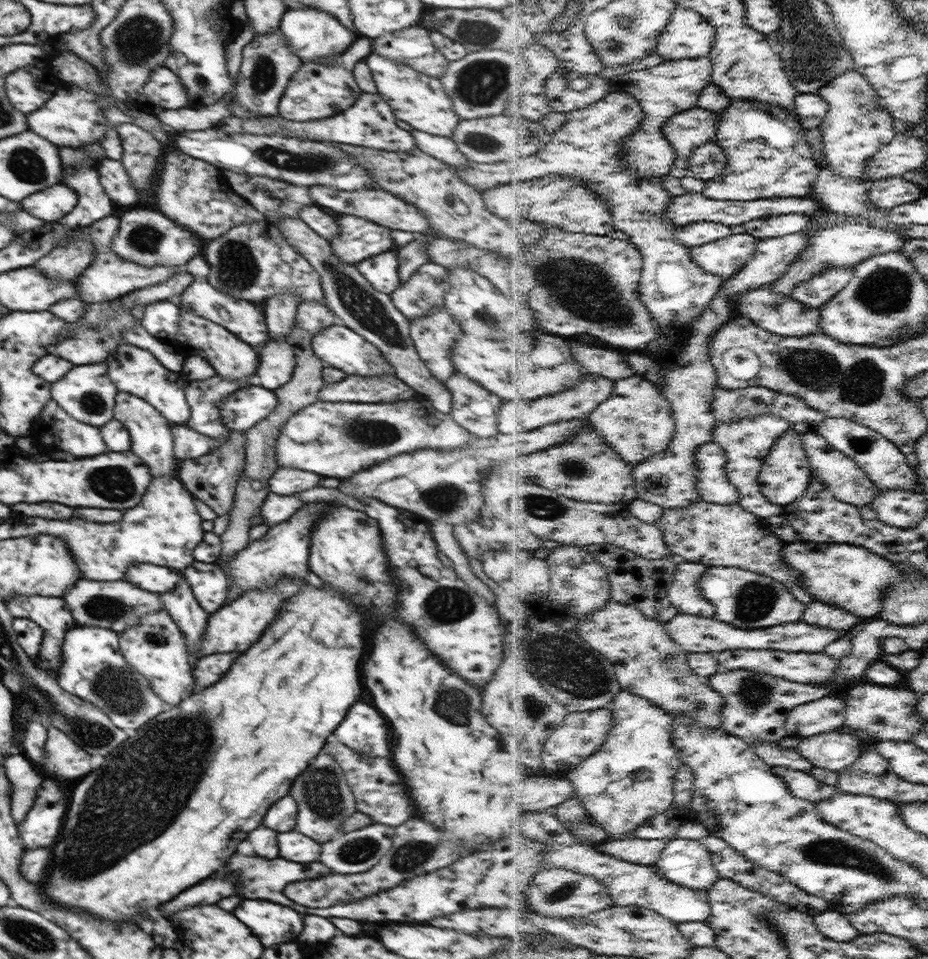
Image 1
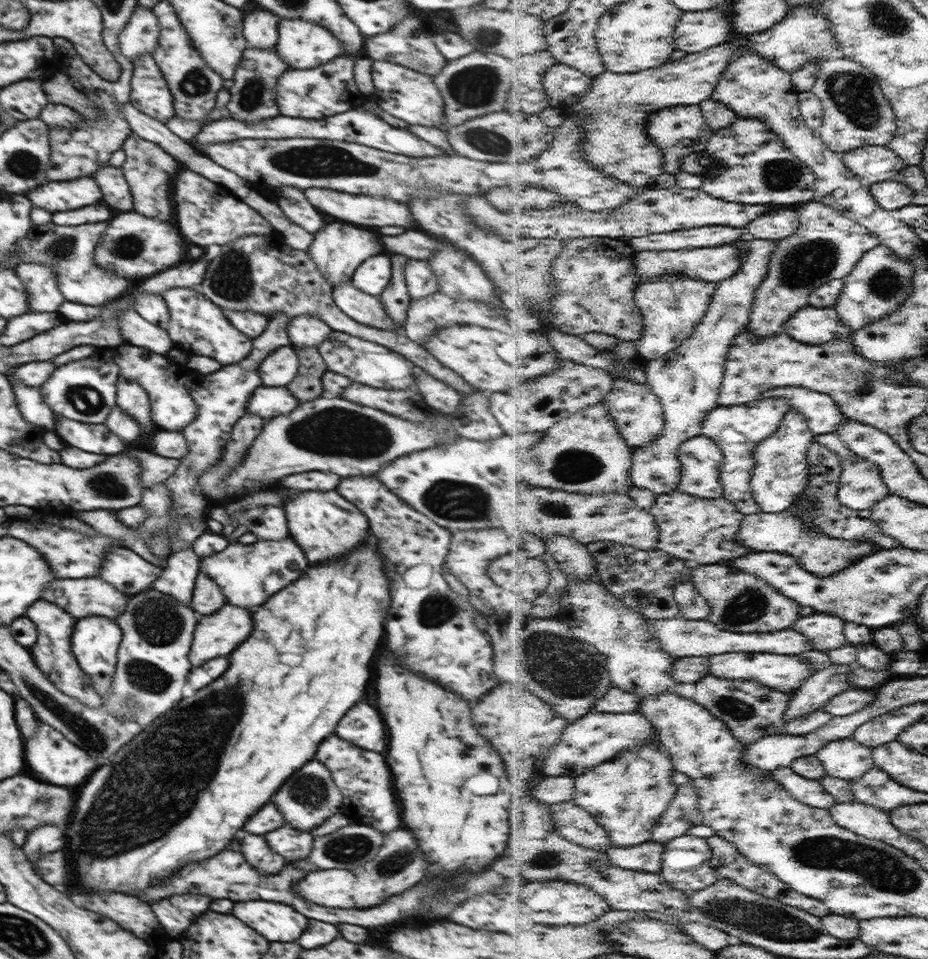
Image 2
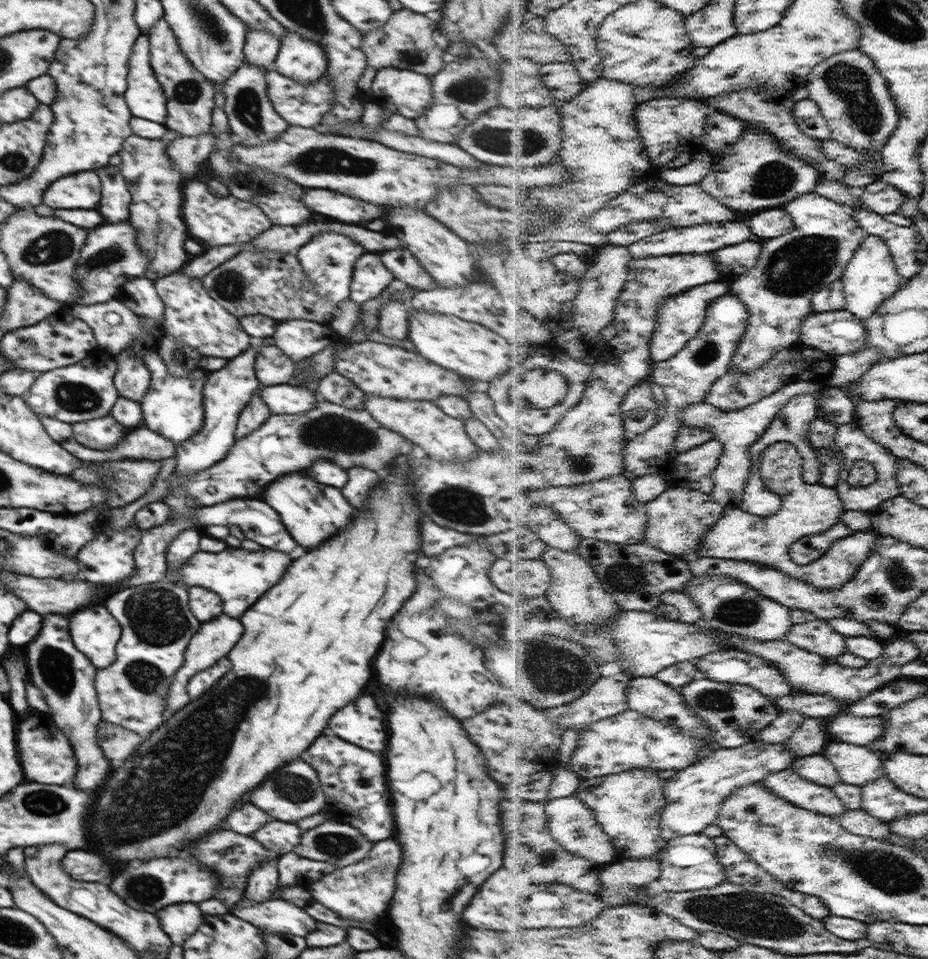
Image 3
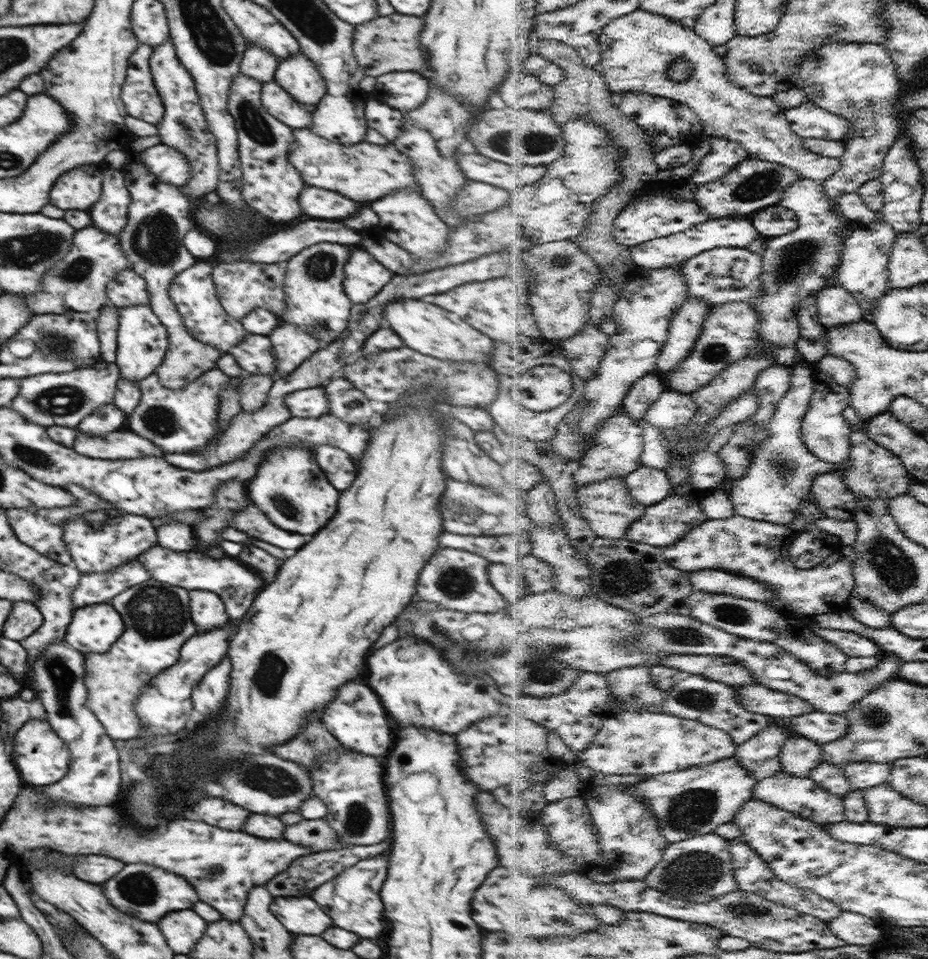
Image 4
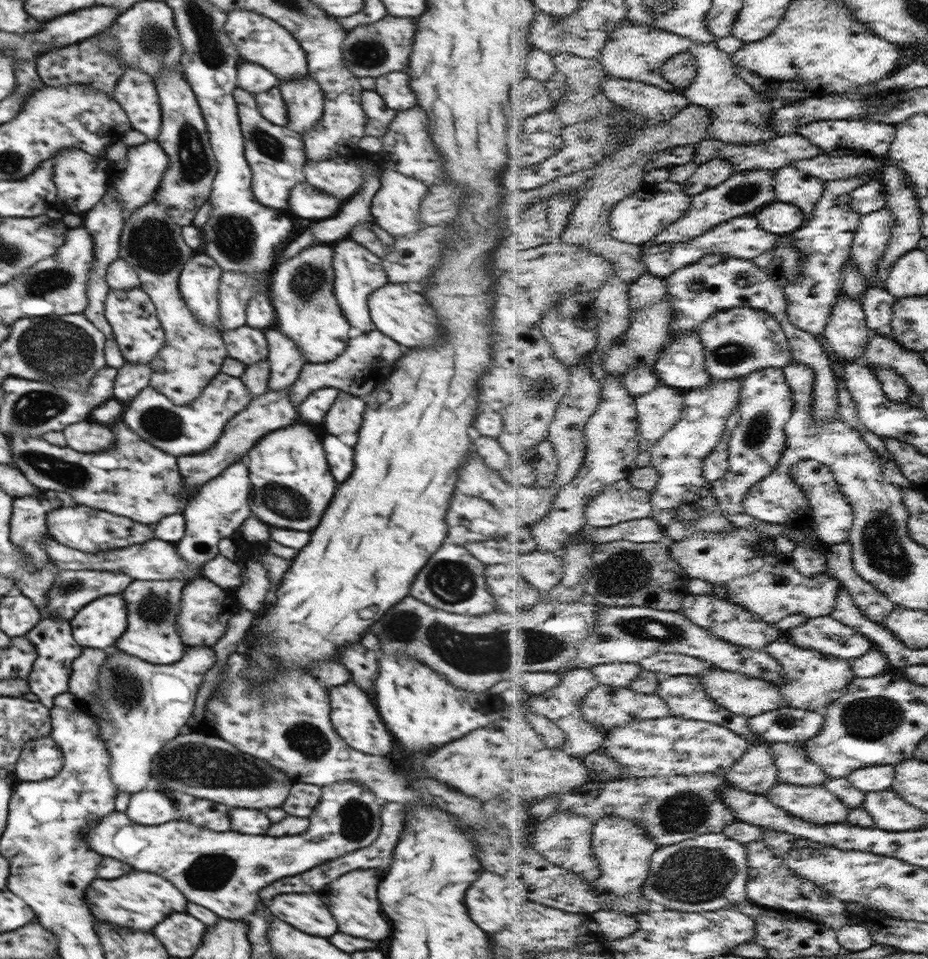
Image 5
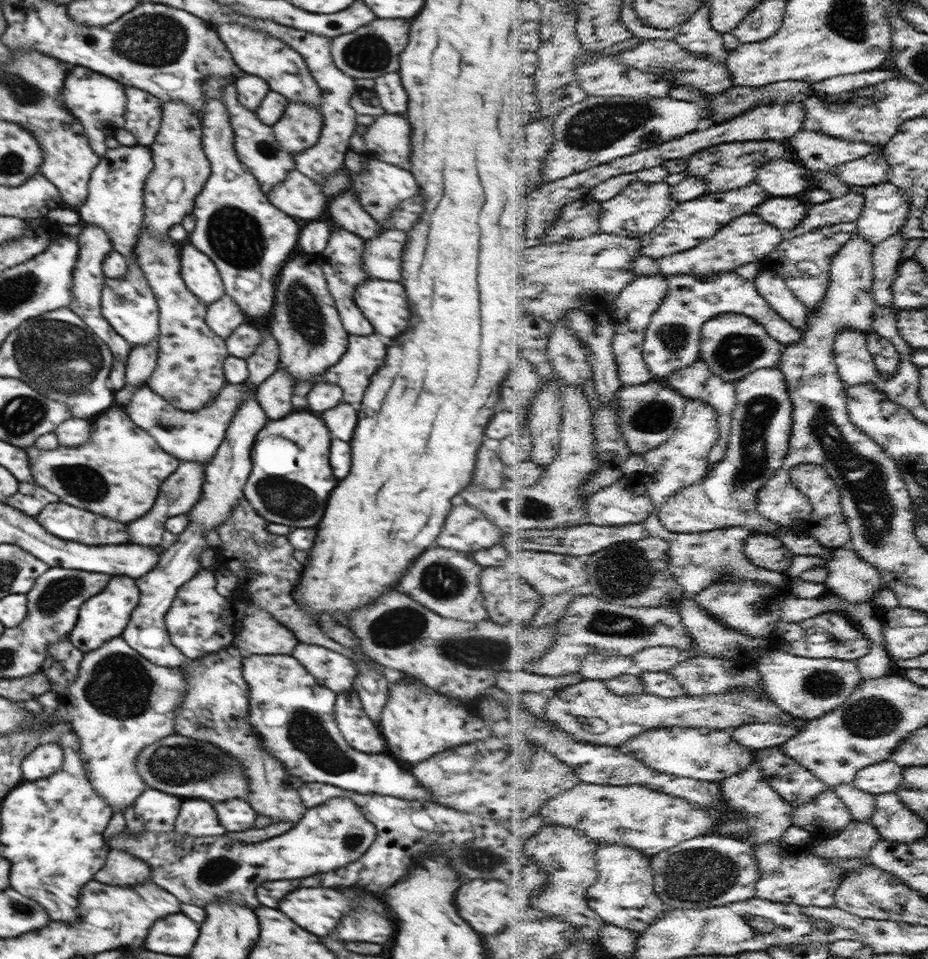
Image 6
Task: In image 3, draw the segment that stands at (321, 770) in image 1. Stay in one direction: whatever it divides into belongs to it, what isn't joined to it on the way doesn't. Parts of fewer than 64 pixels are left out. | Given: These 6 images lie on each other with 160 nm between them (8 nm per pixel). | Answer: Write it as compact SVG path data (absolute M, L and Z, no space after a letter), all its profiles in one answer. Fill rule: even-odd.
M300 758L284 764L282 768L278 767L274 774L270 774L270 778L266 778L248 794L248 802L252 802L276 820L289 823L295 823L311 814L318 814L322 807L327 806L327 798L317 772L313 766ZM264 800L268 800L270 804L264 804Z

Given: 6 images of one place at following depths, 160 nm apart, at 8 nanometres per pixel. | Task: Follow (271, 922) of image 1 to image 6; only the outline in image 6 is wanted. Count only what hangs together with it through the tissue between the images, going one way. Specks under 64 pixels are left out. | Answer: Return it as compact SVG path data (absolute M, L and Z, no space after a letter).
M300 888L290 892L280 910L298 926L316 936L326 936L336 928L338 918L354 908L354 900L340 896L332 888Z

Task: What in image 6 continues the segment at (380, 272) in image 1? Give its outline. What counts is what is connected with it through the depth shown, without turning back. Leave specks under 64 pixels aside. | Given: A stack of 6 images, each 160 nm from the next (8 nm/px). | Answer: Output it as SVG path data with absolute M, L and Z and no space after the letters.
M332 226L332 234L330 234L330 240L324 250L320 253L322 262L320 263L320 269L324 273L328 291L334 297L335 307L337 308L340 320L342 321L344 330L354 336L368 336L374 332L374 328L370 326L370 322L366 320L365 316L362 316L363 312L358 310L358 306L354 304L353 294L356 286L361 285L365 280L370 279L364 269L361 267L362 250L364 248L365 241L362 242L362 238L358 238L356 234L350 234L348 230L344 228L338 228L338 226Z

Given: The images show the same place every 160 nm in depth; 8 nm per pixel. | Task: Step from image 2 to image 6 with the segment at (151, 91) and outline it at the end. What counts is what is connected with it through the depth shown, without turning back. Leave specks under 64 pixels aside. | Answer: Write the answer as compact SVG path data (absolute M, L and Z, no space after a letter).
M123 85L127 96L124 129L137 138L137 144L150 146L161 126L161 101L149 92Z

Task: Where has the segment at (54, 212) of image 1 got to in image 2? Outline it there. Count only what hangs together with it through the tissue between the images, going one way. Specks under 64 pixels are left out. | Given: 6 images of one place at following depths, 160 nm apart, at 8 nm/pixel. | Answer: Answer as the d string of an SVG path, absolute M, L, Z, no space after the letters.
M86 176L70 182L41 184L29 191L27 197L34 209L64 212L96 204L98 200L102 200L102 192L98 184L90 176Z

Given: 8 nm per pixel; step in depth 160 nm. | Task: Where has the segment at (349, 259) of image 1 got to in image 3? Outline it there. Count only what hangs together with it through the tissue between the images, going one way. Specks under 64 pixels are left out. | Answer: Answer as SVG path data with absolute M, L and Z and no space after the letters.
M326 232L326 234L315 236L310 242L295 251L295 254L304 269L306 278L313 286L313 291L320 298L340 309L341 304L349 299L354 266L364 252L366 250L357 242L352 242L351 238L346 238L342 234L334 234L334 232Z

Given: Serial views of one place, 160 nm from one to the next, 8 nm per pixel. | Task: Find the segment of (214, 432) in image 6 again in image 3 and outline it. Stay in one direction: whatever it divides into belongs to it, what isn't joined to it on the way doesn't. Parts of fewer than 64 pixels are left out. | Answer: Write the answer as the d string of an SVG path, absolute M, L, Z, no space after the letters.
M156 351L141 352L135 354L135 357L140 357L151 372L148 390L140 402L142 426L161 434L176 445L195 436L205 419L203 387L210 372L195 369L189 376L176 378L168 372L166 363Z

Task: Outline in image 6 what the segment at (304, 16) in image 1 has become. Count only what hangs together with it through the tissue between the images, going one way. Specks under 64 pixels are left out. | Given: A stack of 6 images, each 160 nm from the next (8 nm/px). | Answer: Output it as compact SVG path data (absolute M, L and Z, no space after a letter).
M288 101L284 115L272 126L272 130L282 150L287 150L294 157L318 142L322 126L321 110Z

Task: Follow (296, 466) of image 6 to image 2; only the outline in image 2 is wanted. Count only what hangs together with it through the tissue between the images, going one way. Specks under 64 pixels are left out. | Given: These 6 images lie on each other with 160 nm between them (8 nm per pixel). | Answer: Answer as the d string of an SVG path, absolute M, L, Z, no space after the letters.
M308 490L292 494L282 502L282 506L288 518L290 536L302 548L302 552L310 562L322 562L322 558L330 560L338 554L346 554L354 546L368 540L370 526L366 516L334 490L330 492Z

